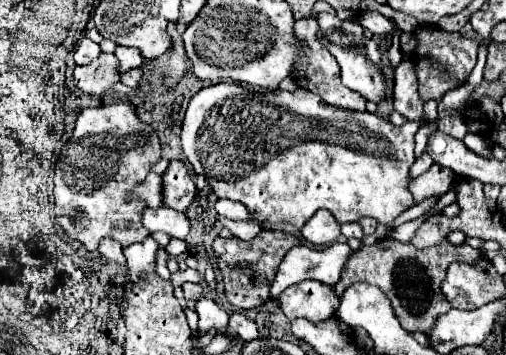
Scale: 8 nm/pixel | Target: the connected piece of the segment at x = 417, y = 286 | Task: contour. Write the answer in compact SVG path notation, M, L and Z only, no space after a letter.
M382 239L370 247L352 251L334 289L340 295L354 281L364 281L380 287L382 293L392 301L394 315L398 317L400 325L410 335L414 335L416 331L428 331L436 325L436 317L440 315L440 311L436 311L436 289L444 281L448 265L454 261L478 263L480 257L480 249L474 249L470 245L450 245L448 241L442 241L442 245L434 245L430 249L416 249L412 243Z

